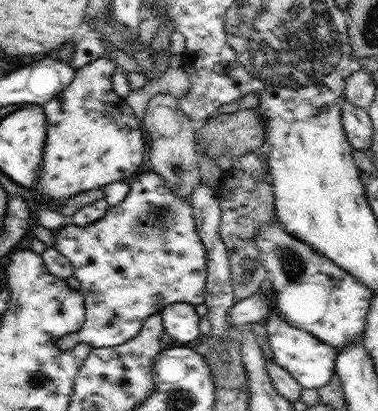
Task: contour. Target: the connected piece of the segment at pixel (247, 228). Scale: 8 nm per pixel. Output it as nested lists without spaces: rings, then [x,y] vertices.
[[[239,167],[226,174],[225,181],[219,185],[217,194],[221,211],[220,236],[229,252],[228,258],[230,259],[230,274],[234,296],[236,301],[241,301],[246,297],[257,294],[257,291],[263,285],[263,281],[269,277],[265,266],[257,261],[254,263],[254,268],[250,269],[252,279],[243,281],[244,269],[242,261],[245,257],[250,257],[254,260],[260,259],[260,251],[255,238],[263,226],[277,221],[275,216],[275,196],[273,195],[269,173],[267,173],[267,180],[258,180],[247,175]]]

